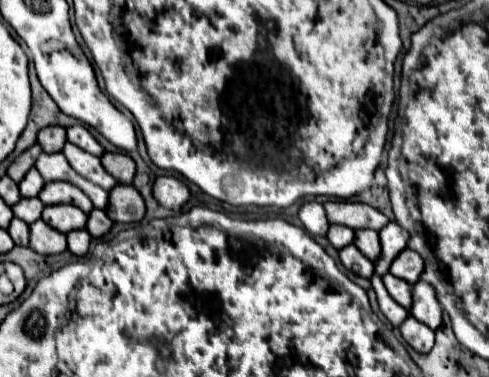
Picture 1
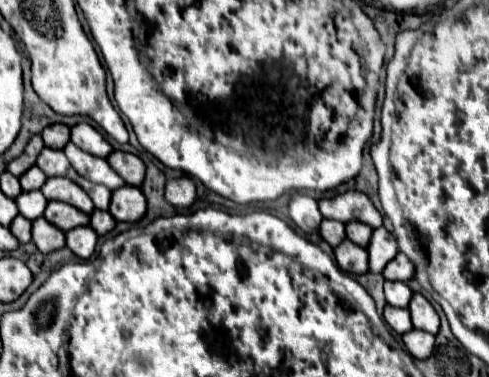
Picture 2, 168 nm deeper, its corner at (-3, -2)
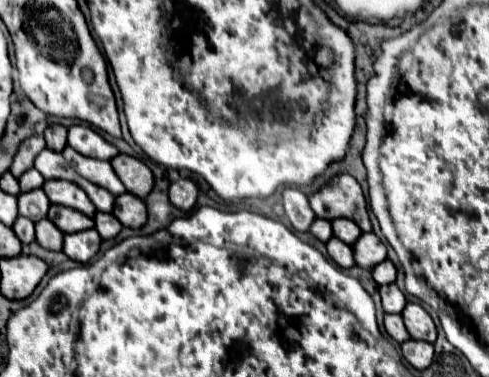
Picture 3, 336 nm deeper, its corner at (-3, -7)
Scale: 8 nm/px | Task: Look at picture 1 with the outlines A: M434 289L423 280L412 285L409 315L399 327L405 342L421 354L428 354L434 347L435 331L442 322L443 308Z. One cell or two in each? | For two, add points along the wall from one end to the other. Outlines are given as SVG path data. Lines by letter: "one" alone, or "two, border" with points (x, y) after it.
A: two, border (409, 315), (412, 315), (434, 331)

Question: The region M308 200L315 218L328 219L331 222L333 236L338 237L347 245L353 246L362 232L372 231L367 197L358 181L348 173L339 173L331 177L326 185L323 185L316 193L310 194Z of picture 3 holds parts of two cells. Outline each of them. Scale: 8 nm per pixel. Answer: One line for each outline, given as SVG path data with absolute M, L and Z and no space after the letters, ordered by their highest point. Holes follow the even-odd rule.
M348 173L331 177L316 193L308 196L315 218L351 219L362 232L371 232L369 204L358 181Z
M333 219L331 220L333 236L338 237L343 243L353 246L361 236L361 228L358 227L351 219Z

